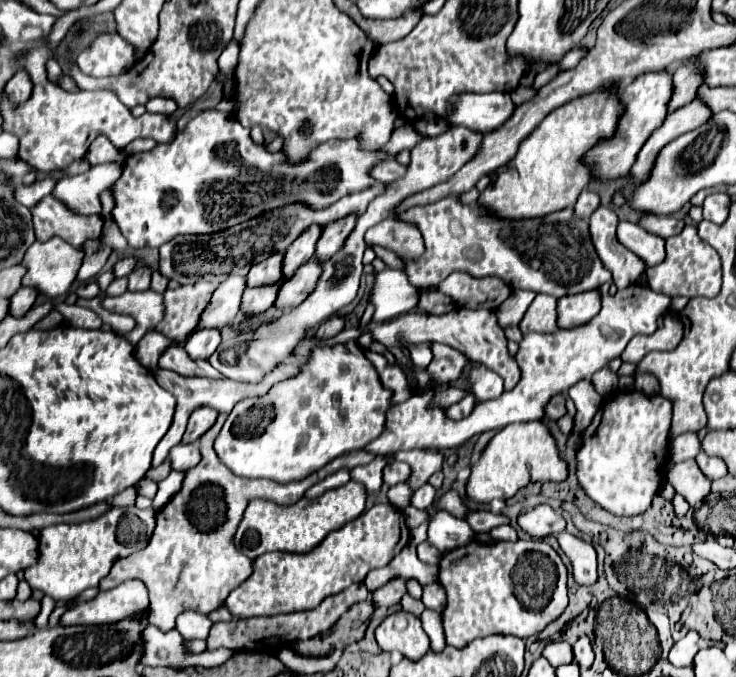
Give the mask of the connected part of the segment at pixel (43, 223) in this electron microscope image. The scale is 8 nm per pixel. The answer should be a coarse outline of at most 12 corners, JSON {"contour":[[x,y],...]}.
{"contour":[[52,196],[32,208],[36,240],[74,248],[100,238],[100,216],[72,214]]}

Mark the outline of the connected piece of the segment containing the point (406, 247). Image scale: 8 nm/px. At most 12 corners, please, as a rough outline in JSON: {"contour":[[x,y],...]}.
{"contour":[[386,218],[366,232],[368,244],[398,258],[422,254],[422,234],[410,222]]}

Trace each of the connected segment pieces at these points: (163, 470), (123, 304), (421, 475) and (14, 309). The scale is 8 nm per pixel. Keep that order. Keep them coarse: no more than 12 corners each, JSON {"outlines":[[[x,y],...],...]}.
{"outlines":[[[164,460],[158,468],[150,468],[148,476],[156,482],[170,474],[170,460]],[[124,292],[104,298],[104,308],[128,314],[132,344],[162,322],[162,294]],[[428,450],[398,452],[412,468],[410,490],[418,490],[442,468],[442,454]],[[20,288],[10,298],[8,314],[22,318],[36,300],[34,288]]]}

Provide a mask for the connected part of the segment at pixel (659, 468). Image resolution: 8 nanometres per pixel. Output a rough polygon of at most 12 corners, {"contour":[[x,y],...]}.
{"contour":[[618,390],[576,452],[584,492],[644,514],[664,480],[672,406]]}

